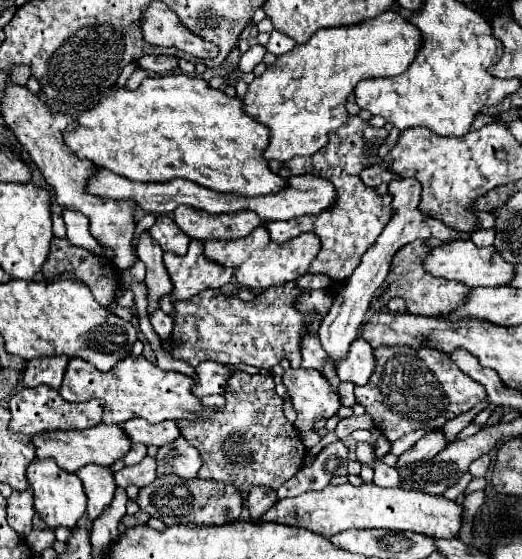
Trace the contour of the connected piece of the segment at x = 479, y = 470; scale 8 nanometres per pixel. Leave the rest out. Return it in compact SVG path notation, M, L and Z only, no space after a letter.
M488 453L480 455L480 459L476 459L476 461L470 465L470 473L472 473L474 477L484 477L486 471L488 471L488 467L490 467L490 461L492 461L492 457L490 457Z

